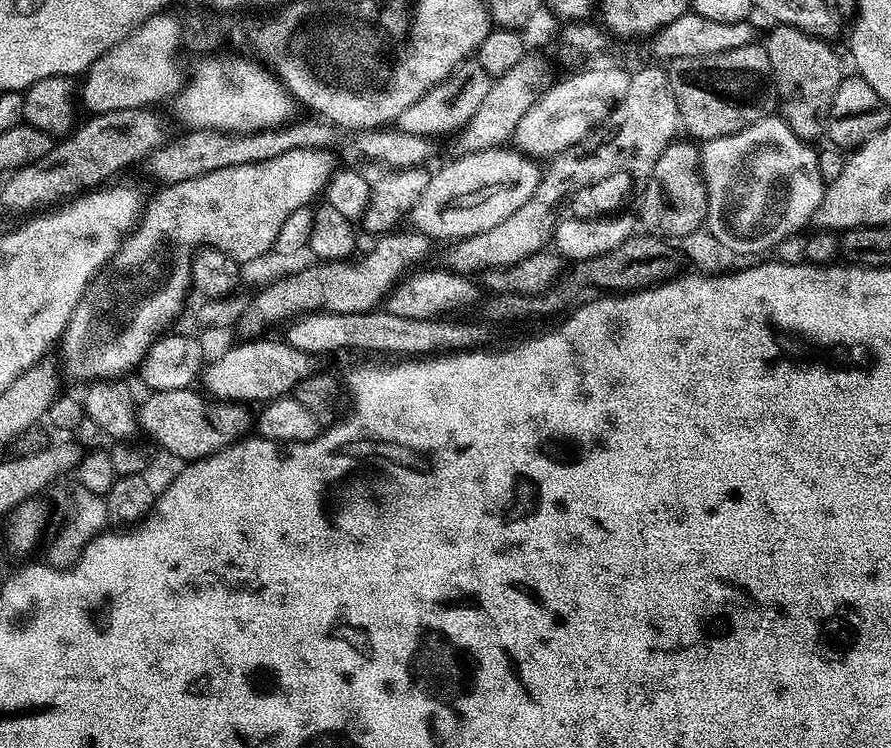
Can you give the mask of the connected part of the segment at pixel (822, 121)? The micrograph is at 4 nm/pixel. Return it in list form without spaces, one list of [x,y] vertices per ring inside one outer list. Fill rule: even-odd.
[[[776,24],[762,46],[770,58],[772,73],[776,79],[776,99],[779,115],[805,142],[816,142],[825,135],[828,111],[832,108],[834,94],[838,94],[845,69],[840,69],[840,56],[822,36],[811,36],[806,30],[789,24]],[[819,136],[821,136],[819,138]]]

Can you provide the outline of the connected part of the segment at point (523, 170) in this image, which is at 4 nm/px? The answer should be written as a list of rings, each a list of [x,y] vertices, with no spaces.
[[[512,146],[465,151],[465,156],[444,164],[429,175],[428,185],[410,213],[415,229],[434,242],[466,238],[494,230],[514,210],[534,198],[542,181],[542,168],[535,159]]]

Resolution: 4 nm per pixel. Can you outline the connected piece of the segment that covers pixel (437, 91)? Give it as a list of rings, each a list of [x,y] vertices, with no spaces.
[[[479,59],[464,60],[441,84],[431,88],[422,98],[418,98],[418,102],[414,102],[414,106],[410,106],[410,110],[404,112],[403,131],[412,132],[415,136],[437,138],[468,126],[474,114],[478,114],[478,106],[482,106],[486,94],[490,94],[493,83],[493,76],[480,64]]]

